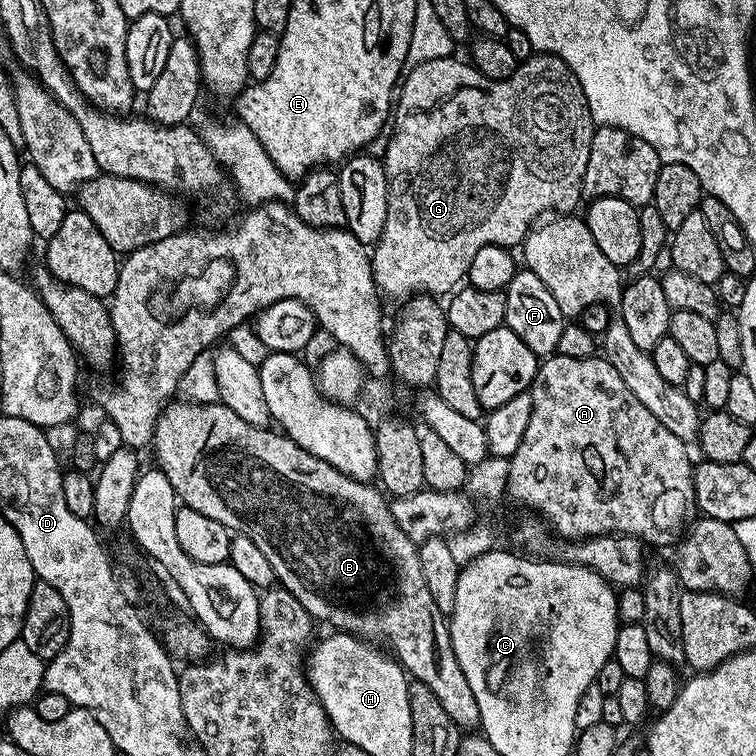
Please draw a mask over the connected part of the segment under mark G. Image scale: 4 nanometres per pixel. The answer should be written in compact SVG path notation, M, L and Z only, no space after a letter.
M533 54L528 60L517 63L510 78L488 80L479 70L472 67L467 59L456 59L455 55L434 58L434 62L422 62L417 68L407 69L402 80L402 91L394 104L394 119L390 124L392 137L388 140L388 149L385 150L384 156L382 155L388 183L388 205L386 226L382 226L382 238L370 252L372 273L381 293L385 297L393 296L394 299L400 300L399 302L407 301L417 293L451 293L467 277L470 262L474 262L474 254L478 254L482 246L493 244L509 250L515 249L515 244L516 247L523 245L524 239L545 214L571 213L575 209L572 207L582 200L586 162L590 162L590 142L594 125L588 103L582 94L582 86L572 77L572 71L566 66L566 62L562 62L562 58L557 56Z

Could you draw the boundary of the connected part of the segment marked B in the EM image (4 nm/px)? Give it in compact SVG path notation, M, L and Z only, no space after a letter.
M169 402L162 410L162 414L156 423L151 447L156 448L157 462L155 463L166 474L166 478L170 480L170 485L176 491L179 503L185 508L198 510L198 514L206 514L206 518L214 518L214 522L222 522L222 526L226 526L228 531L233 534L250 538L250 542L254 542L254 546L258 546L258 550L262 550L262 554L266 554L270 566L274 566L274 574L279 587L285 588L290 594L294 594L294 598L298 598L298 602L302 602L302 606L307 610L313 621L320 623L321 620L322 623L329 624L329 629L347 632L363 641L388 640L389 646L392 647L391 655L399 661L401 667L412 680L430 686L432 693L438 694L438 702L442 702L446 714L450 714L450 718L456 724L456 727L461 730L472 727L472 729L475 729L480 722L478 706L474 702L474 690L470 690L470 682L466 682L466 674L462 674L462 666L458 666L458 658L454 654L454 646L448 633L448 620L445 613L438 610L438 605L435 604L433 596L430 595L430 590L426 590L426 578L422 578L422 564L418 562L420 549L413 540L406 538L406 534L402 534L402 530L394 522L385 493L371 483L356 481L354 478L340 473L329 462L324 462L322 458L308 453L285 434L276 430L271 432L271 427L259 428L250 422L242 422L242 418L238 418L238 414L234 414L234 410L230 410L225 404L219 402L215 404L176 403Z

